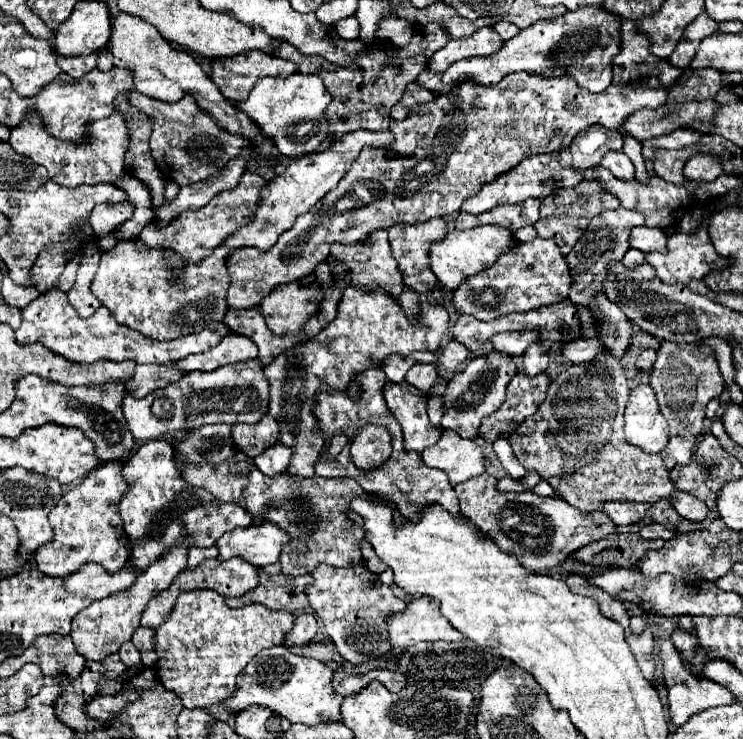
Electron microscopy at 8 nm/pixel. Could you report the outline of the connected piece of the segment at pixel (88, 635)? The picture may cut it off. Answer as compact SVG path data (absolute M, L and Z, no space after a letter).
M174 548L170 552L166 552L166 556L160 558L160 562L150 564L148 570L138 572L136 584L124 592L112 594L104 600L98 600L96 604L84 608L84 612L80 612L80 616L76 616L76 620L72 622L72 640L76 650L86 658L86 660L104 660L106 656L114 654L120 650L120 646L124 642L128 642L134 634L134 630L140 626L140 616L144 612L144 608L148 606L148 602L158 596L162 590L166 590L170 586L170 582L178 576L180 570L184 570L186 564L186 550L184 548Z

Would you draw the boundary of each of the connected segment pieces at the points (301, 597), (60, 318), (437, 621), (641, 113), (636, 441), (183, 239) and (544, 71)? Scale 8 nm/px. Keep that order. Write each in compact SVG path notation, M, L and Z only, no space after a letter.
M274 564L260 570L260 588L256 588L256 592L238 598L226 598L226 604L230 608L242 608L246 604L260 602L270 610L300 612L308 608L308 598L304 592L306 586L310 584L312 584L310 574L298 576L298 580L284 580L284 574L280 572L280 564Z
M48 290L42 292L32 304L28 304L28 308L22 310L22 324L14 332L14 338L22 346L38 342L46 346L50 352L80 364L92 364L98 360L112 360L112 362L134 360L136 364L168 364L178 362L188 354L206 352L228 334L230 334L228 328L224 328L224 324L220 322L220 324L208 324L208 328L204 328L202 332L192 332L192 336L180 336L170 342L160 342L116 324L116 320L112 320L112 314L104 306L98 308L94 316L80 318L76 310L70 306L64 292Z
M422 596L408 608L388 618L388 640L394 648L410 648L418 642L458 642L464 636L440 614L436 600Z
M706 68L700 70L698 74L692 74L686 84L682 86L674 86L668 94L668 100L664 106L656 108L656 110L638 110L634 112L622 126L620 130L624 130L628 136L634 136L638 142L644 142L648 138L656 138L656 136L664 136L684 124L690 124L692 120L708 120L708 116L712 116L712 112L716 112L718 104L714 102L714 94L720 90L720 78L722 72L714 70L714 68Z
M648 384L630 392L626 406L626 440L646 452L662 452L668 442L668 424L658 410L656 394Z
M244 172L240 178L240 184L232 190L220 192L220 196L214 196L204 208L196 210L196 212L184 212L184 216L178 216L170 228L162 228L156 230L152 228L152 224L148 224L142 232L140 232L140 240L144 244L148 244L150 248L170 248L178 254L182 254L188 262L196 262L202 260L204 256L208 256L208 252L212 252L218 244L222 244L232 232L236 232L238 228L242 228L244 224L248 224L256 212L256 204L258 204L258 196L260 190L266 186L266 180L254 172Z
M582 6L574 12L552 20L540 20L532 28L524 28L518 36L504 42L504 48L492 56L478 56L472 60L460 60L442 72L442 92L450 92L460 76L470 76L478 84L492 86L512 72L532 72L544 78L556 76L574 76L580 88L590 92L602 92L612 84L612 60L620 52L620 28L622 16L616 16L604 8Z

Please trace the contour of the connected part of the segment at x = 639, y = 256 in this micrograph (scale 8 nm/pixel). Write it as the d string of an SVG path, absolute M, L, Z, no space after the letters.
M630 248L622 260L624 260L626 268L634 268L634 266L638 266L638 264L644 262L644 252L640 252L636 248Z

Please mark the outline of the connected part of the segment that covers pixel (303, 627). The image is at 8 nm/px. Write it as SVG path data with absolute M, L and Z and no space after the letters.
M300 614L294 622L292 632L288 634L288 640L284 642L286 646L302 646L308 644L308 640L314 640L318 632L318 620L314 614Z

